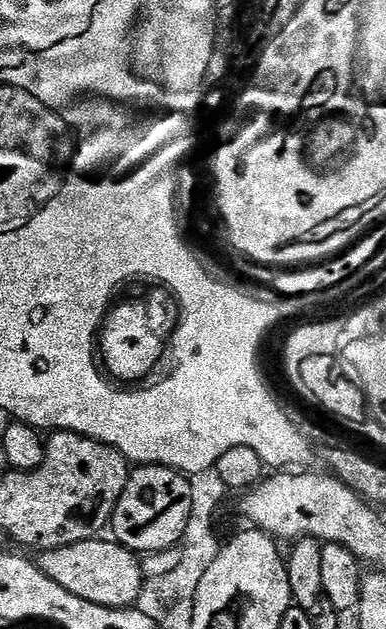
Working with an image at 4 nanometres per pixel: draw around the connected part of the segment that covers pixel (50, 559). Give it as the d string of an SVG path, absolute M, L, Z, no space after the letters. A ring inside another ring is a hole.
M103 538L86 539L80 543L65 545L61 549L38 552L37 562L41 573L57 581L61 589L69 589L69 593L85 601L110 608L135 607L145 582L140 560L136 552L110 538Z

